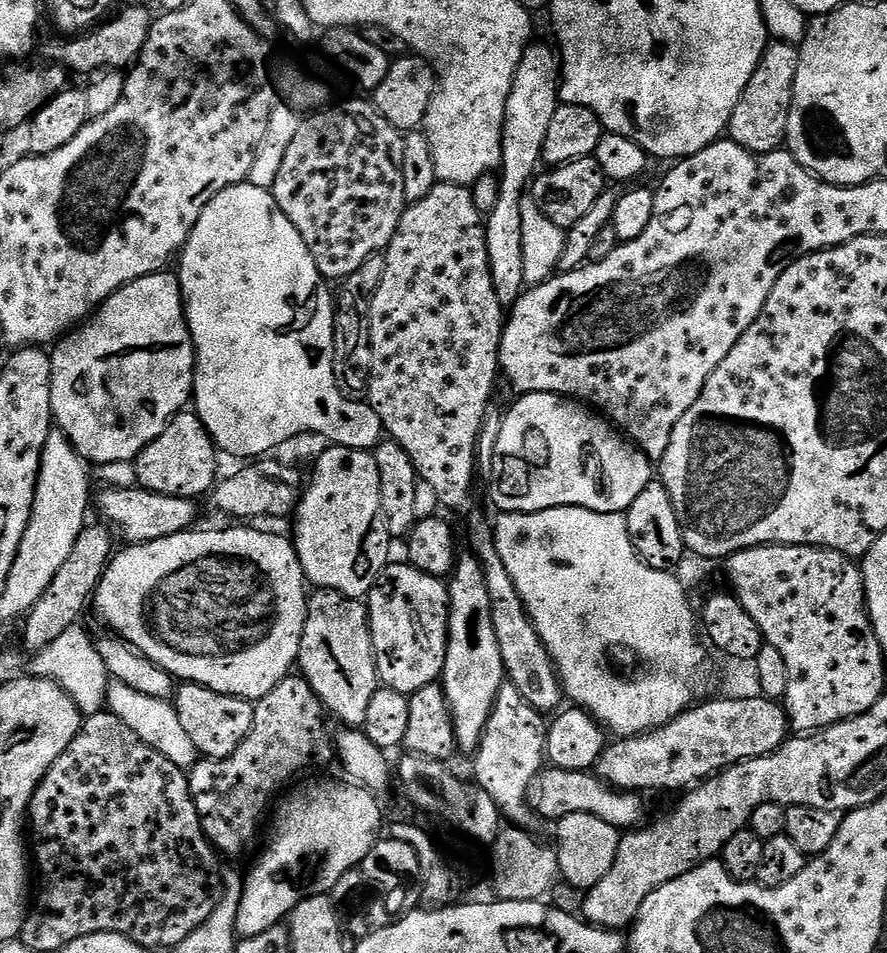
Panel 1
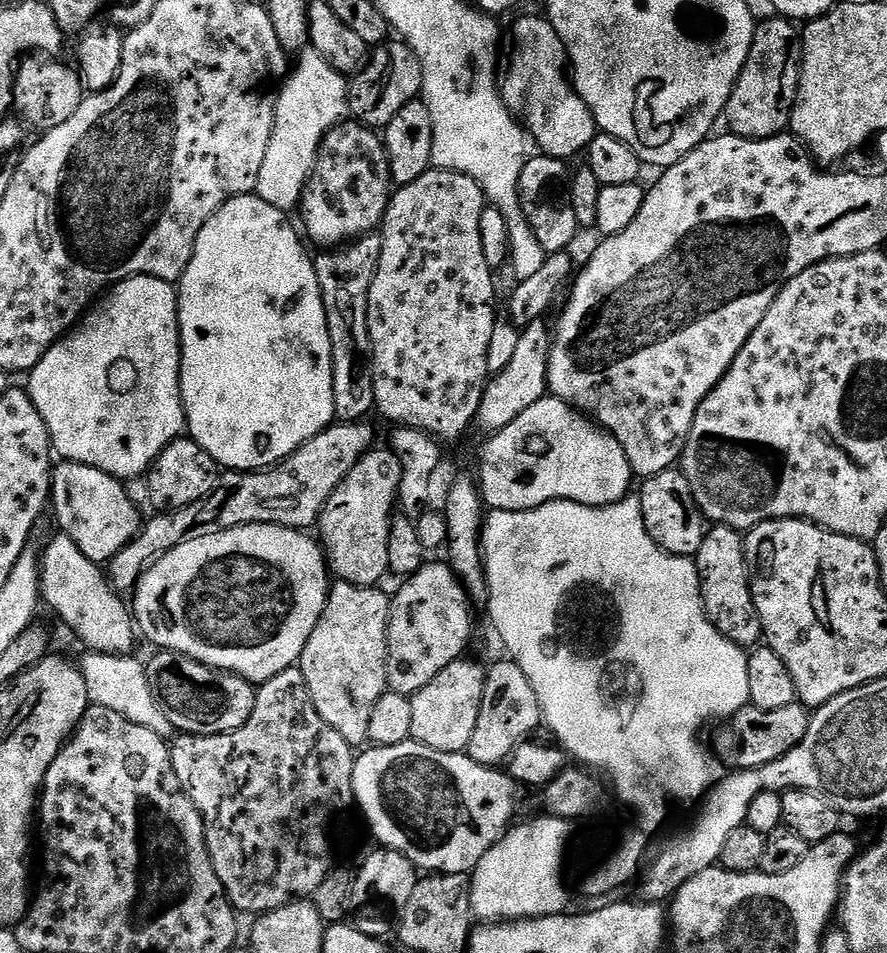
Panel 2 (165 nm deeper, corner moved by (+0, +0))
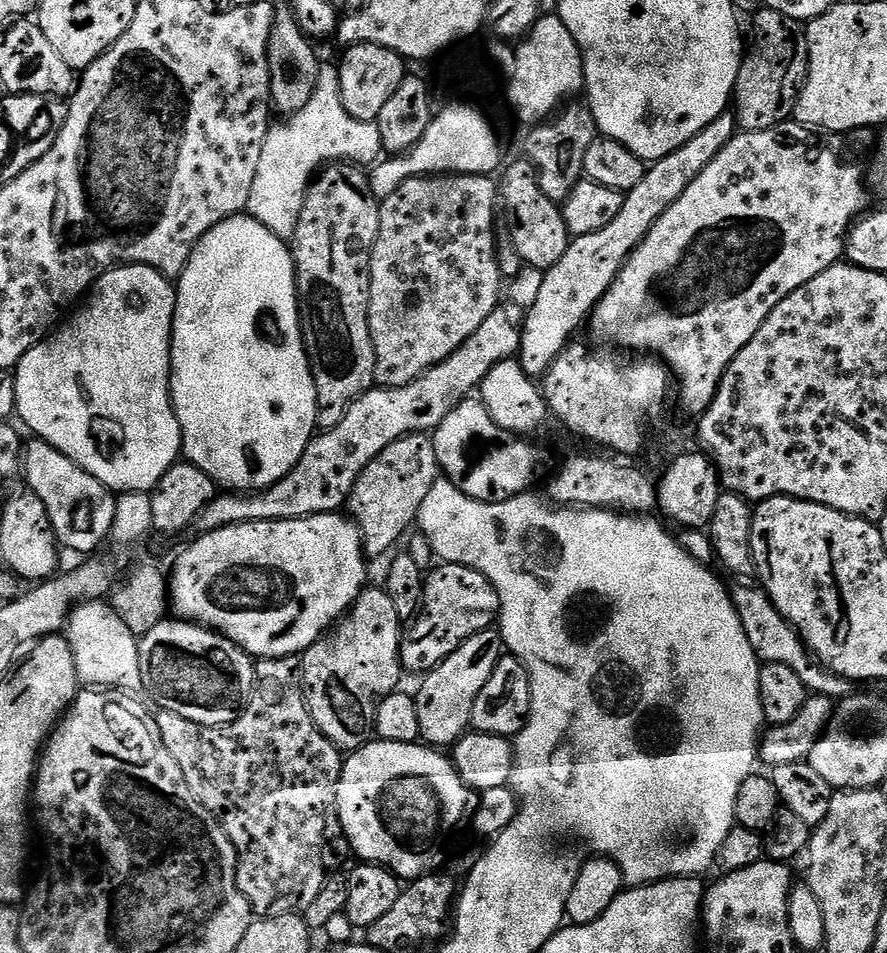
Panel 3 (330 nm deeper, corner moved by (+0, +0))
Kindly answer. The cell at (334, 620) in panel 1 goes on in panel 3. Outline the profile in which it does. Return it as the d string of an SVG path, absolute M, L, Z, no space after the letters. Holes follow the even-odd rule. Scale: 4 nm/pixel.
M365 587L335 627L302 654L308 713L323 736L341 750L355 750L369 743L378 706L401 687L402 622L390 594L383 587L372 587Z

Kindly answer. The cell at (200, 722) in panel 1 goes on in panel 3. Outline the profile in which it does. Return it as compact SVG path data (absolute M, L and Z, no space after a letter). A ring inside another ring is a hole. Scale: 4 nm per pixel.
M179 618L160 620L158 626L139 637L139 641L138 666L142 670L144 692L157 704L157 709L182 714L182 718L190 718L190 722L198 722L206 728L232 724L244 711L244 705L252 694L252 684L256 681L256 665L253 657L243 648L239 648L219 632L213 632L211 628Z

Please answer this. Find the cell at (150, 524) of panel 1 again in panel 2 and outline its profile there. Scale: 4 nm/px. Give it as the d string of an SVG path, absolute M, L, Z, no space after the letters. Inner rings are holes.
M60 462L53 467L50 508L56 511L59 531L70 537L86 558L101 566L112 561L142 527L141 509L130 502L127 487L116 477L85 464Z

